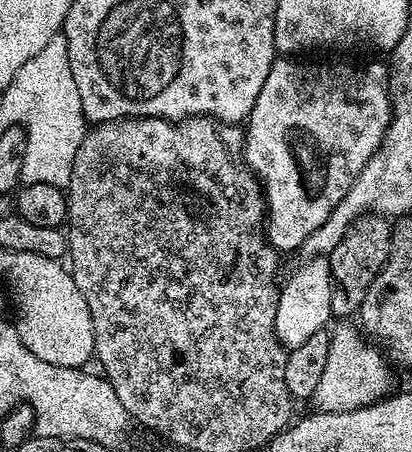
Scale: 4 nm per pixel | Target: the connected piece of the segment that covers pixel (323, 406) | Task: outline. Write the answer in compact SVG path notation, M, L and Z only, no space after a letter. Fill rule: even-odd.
M358 326L339 327L330 332L329 357L325 361L325 374L321 382L317 384L317 393L313 400L314 406L320 411L352 411L358 407L368 407L370 403L376 403L379 399L386 399L392 394L395 379L391 376L392 364L388 356L378 346L372 345L361 334Z

